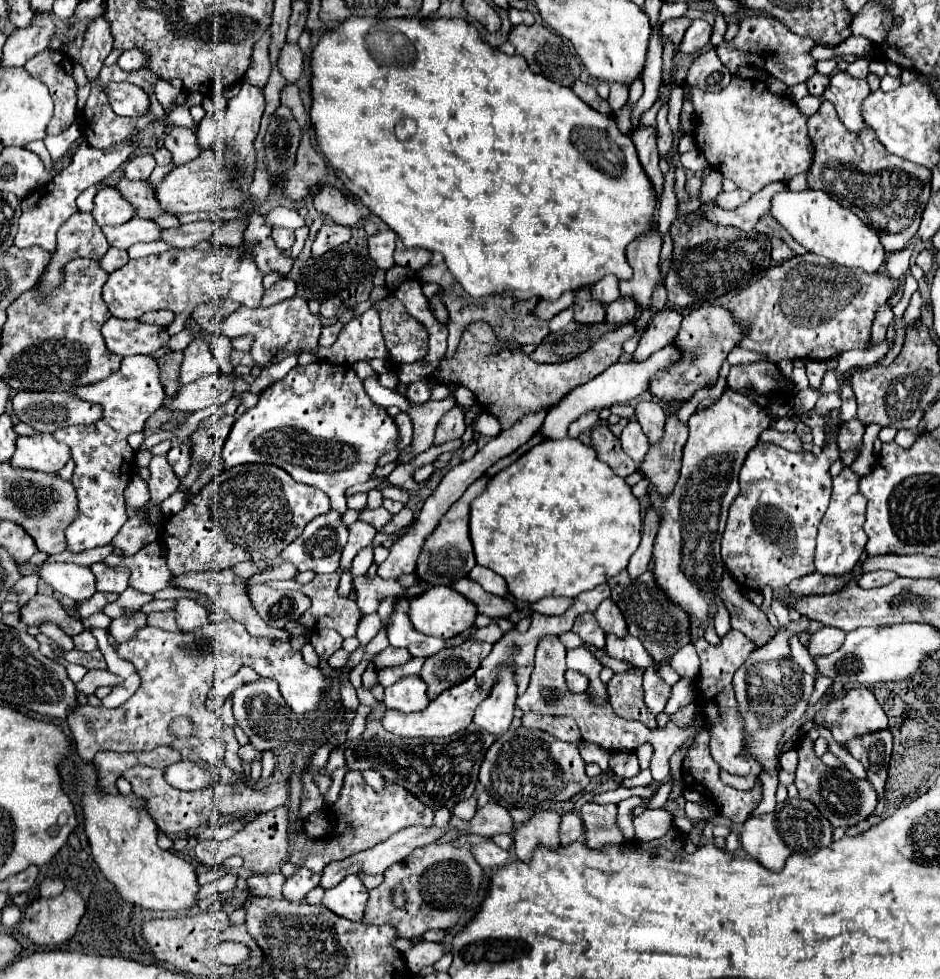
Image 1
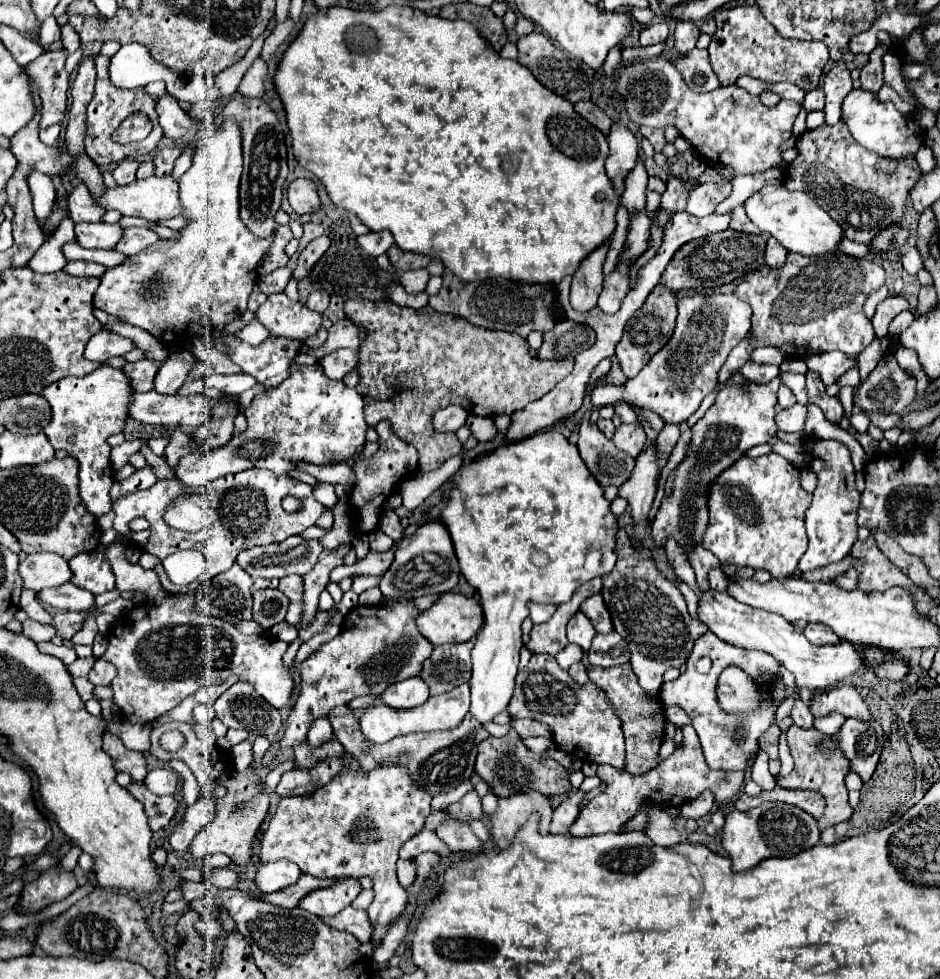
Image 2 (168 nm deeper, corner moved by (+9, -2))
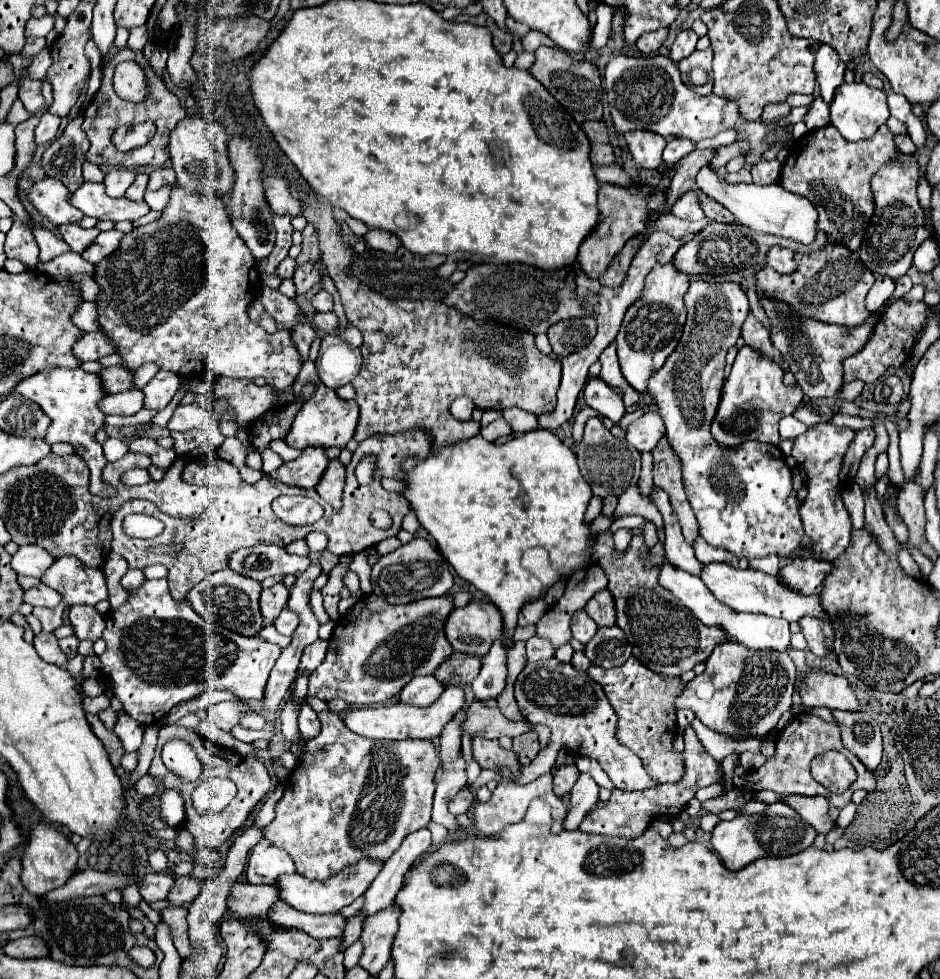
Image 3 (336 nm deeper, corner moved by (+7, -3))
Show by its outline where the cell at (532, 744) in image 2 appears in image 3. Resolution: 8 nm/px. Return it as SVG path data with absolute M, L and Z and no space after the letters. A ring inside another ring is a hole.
M533 732L529 734L521 734L513 740L513 752L517 756L527 756L527 758L535 758L539 754L539 742L537 742L537 736Z

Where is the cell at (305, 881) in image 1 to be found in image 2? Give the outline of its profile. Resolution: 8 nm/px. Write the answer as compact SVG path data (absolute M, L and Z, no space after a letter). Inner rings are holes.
M275 861L275 863L263 863L257 871L257 889L263 893L281 891L285 887L291 887L301 877L301 869L291 861Z

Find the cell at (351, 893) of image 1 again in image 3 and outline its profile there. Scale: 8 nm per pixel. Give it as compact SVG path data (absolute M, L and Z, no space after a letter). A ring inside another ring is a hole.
M359 860L357 864L351 864L337 872L335 876L319 882L319 880L307 880L305 876L299 876L293 872L291 876L279 876L275 886L279 888L279 898L287 902L291 908L297 908L301 912L311 912L311 914L329 914L329 912L339 912L341 908L349 906L353 900L357 900L375 880L375 876L381 872L383 864L377 860Z

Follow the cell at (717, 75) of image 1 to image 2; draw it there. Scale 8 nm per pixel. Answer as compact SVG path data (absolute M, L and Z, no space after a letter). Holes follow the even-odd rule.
M693 49L687 55L683 55L681 59L677 59L675 67L683 75L689 89L695 93L707 93L707 91L713 91L721 85L715 71L709 65L709 53L707 51Z

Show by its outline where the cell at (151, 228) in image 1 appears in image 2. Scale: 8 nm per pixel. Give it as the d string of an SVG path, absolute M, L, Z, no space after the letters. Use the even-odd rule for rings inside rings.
M77 223L75 225L77 243L87 249L113 249L123 237L121 225L109 223Z

